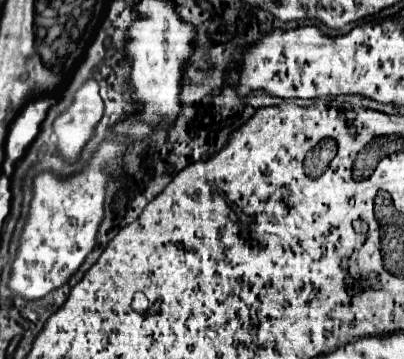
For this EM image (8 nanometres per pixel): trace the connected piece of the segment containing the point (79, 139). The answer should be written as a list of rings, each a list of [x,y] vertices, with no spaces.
[[[88,78],[74,94],[72,104],[52,124],[58,138],[58,150],[66,160],[74,162],[80,156],[94,126],[102,118],[102,112],[104,102],[98,94],[98,82]]]

